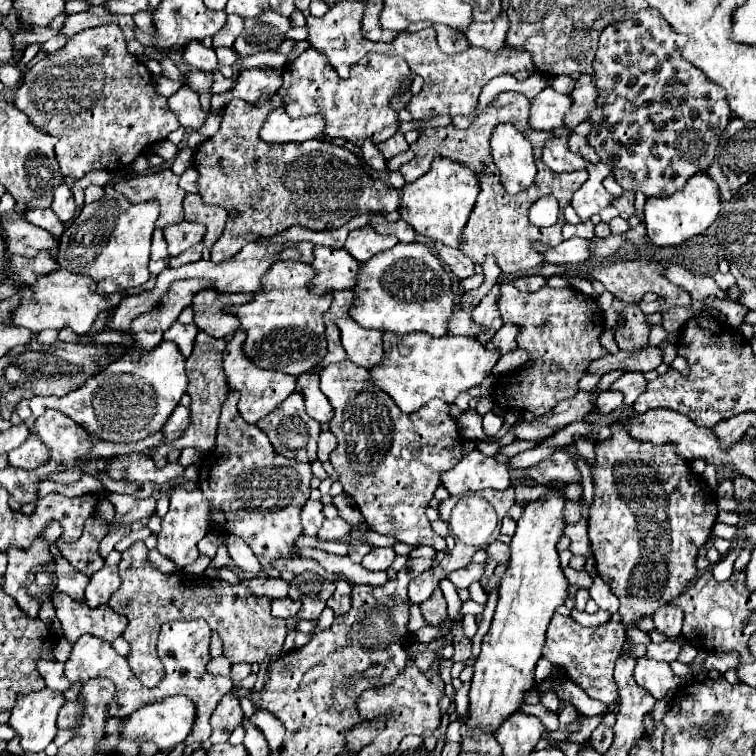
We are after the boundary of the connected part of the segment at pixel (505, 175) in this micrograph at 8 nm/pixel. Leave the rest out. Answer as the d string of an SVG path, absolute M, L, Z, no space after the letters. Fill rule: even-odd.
M511 124L496 126L492 134L492 156L500 170L500 182L508 193L517 194L536 178L532 144ZM530 174L534 176L528 178Z

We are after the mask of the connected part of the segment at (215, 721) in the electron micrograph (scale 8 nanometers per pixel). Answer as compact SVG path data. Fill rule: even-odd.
M226 694L214 714L212 714L212 736L210 736L210 742L212 744L220 744L220 742L226 742L232 734L234 728L238 728L242 722L242 710L240 710L240 704L238 704L238 698Z

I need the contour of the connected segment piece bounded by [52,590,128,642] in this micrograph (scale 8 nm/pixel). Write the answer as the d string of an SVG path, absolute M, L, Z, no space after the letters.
M60 590L52 594L52 602L58 620L62 622L64 636L70 642L76 642L82 634L92 634L106 642L114 642L128 624L126 618L114 612L110 606L90 608L86 602L72 600Z

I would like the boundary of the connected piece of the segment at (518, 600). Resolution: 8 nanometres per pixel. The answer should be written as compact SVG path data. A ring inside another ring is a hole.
M548 488L540 502L530 502L510 542L510 562L500 580L500 598L488 634L482 640L482 652L474 664L470 688L468 726L480 726L492 734L510 714L520 710L522 694L534 686L534 668L542 656L546 628L554 610L568 596L568 580L562 572L556 544L564 532L564 494Z

